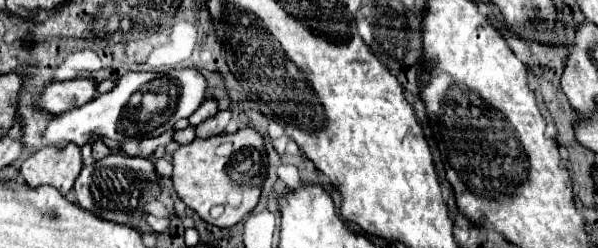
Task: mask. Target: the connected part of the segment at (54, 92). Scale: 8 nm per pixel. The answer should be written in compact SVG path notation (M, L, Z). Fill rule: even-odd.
M69 79L69 81L55 81L51 83L37 103L41 109L61 115L77 105L85 105L97 97L97 81L93 79Z

